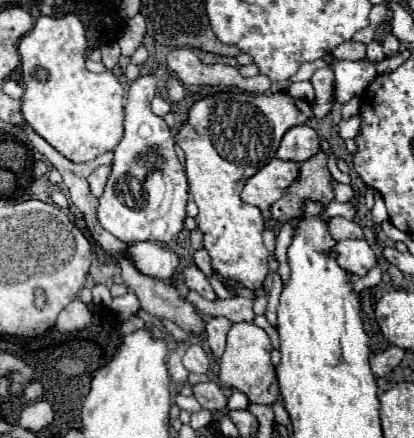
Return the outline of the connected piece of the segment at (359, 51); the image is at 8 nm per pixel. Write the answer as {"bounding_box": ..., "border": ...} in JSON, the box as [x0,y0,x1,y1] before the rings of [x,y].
{"bounding_box":[334,41,366,61],"border":[[[348,41],[342,43],[334,49],[334,57],[336,59],[348,59],[348,61],[358,61],[366,57],[366,45],[364,43],[356,43],[356,41]]]}

